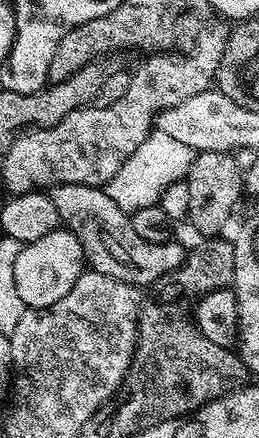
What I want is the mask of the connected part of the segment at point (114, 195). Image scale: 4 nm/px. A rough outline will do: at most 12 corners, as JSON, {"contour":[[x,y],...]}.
{"contour":[[155,128],[105,185],[127,211],[159,204],[193,149]]}

